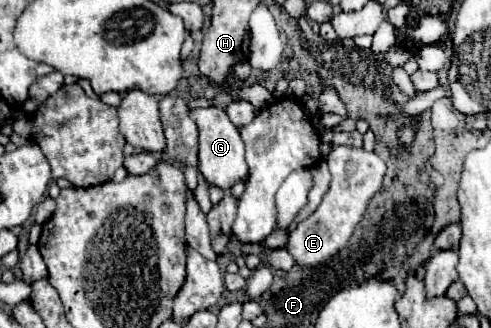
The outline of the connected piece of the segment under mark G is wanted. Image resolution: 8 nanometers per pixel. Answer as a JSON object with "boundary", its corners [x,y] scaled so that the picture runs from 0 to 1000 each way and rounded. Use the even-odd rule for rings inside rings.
{"boundary":[[[434,323],[385,335],[385,354],[397,366],[405,390],[405,518],[418,537],[418,549],[454,579],[466,579],[487,549],[503,549],[499,445],[487,415],[487,396],[470,378],[462,341]]]}

